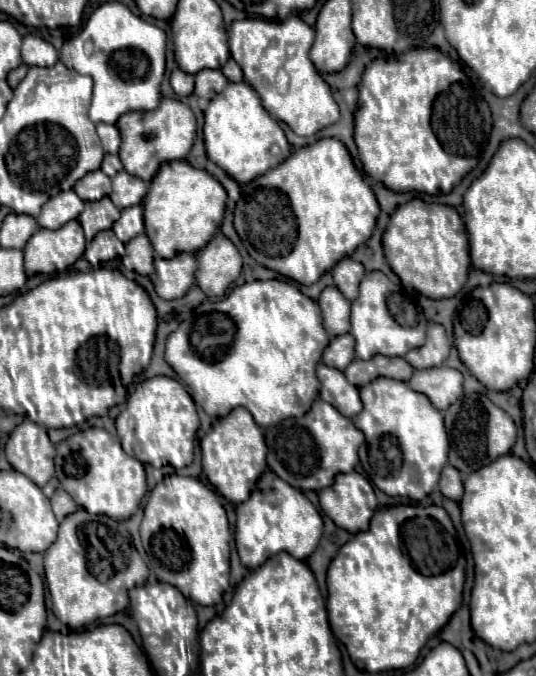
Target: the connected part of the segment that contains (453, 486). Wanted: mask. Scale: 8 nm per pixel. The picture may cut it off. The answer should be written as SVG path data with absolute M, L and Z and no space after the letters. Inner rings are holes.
M445 465L441 471L441 479L439 479L439 489L445 497L459 501L463 495L463 477L455 467Z

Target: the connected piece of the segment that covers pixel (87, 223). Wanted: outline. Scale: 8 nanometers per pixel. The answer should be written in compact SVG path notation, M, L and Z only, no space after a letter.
M109 197L99 199L97 203L85 203L85 211L79 215L79 223L85 229L85 239L91 241L99 231L111 229L119 215L119 209L111 203Z

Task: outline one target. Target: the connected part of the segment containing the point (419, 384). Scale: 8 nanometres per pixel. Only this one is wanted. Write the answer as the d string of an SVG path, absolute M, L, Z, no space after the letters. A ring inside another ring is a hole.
M433 367L425 371L415 371L407 383L413 391L429 397L435 409L445 411L463 395L463 375L451 367Z

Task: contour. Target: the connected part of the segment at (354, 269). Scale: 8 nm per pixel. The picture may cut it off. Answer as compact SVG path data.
M351 257L341 259L341 263L337 263L337 267L333 267L335 285L349 301L353 301L359 295L359 283L361 283L363 275L365 275L363 265L353 261Z

